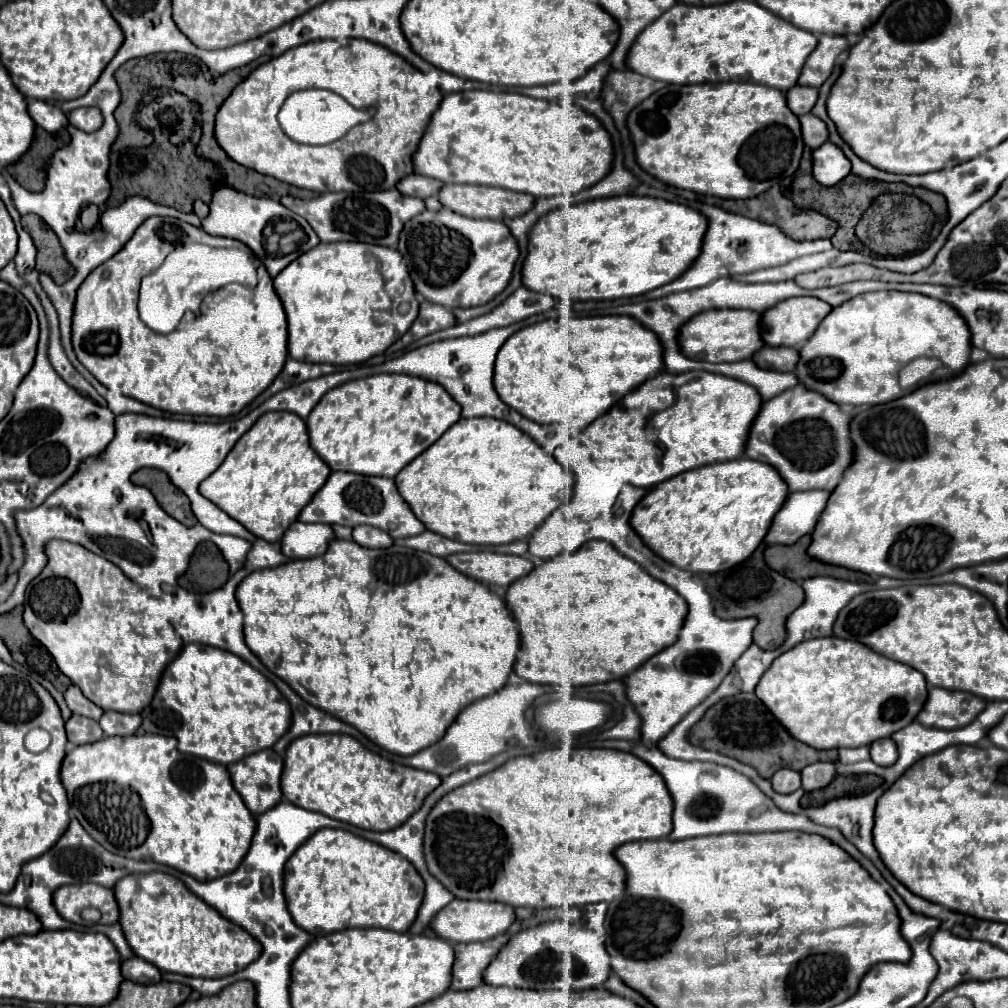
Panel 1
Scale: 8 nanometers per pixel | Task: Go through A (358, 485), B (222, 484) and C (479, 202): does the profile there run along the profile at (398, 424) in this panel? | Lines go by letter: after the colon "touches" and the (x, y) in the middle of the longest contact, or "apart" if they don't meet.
A: touches (363, 474)
B: touches (313, 448)
C: apart

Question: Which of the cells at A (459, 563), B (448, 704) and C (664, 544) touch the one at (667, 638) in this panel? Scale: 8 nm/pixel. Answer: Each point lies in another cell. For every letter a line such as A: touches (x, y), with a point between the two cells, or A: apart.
A: touches (524, 575)
B: touches (518, 632)
C: apart

